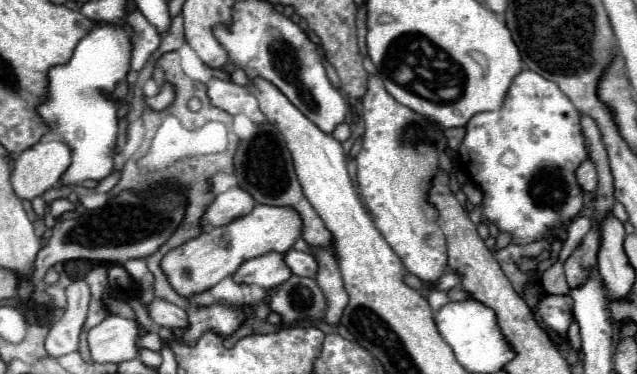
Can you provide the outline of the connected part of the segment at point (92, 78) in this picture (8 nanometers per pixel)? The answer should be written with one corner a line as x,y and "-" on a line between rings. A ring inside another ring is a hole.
97,22
95,28
77,44
71,62
49,70
49,96
39,106
39,116
51,126
53,134
59,134
73,148
73,164
63,174
61,184
81,184
83,180
103,180
113,172
113,146
117,140
117,106
109,100
109,92
129,72
127,66
127,30

